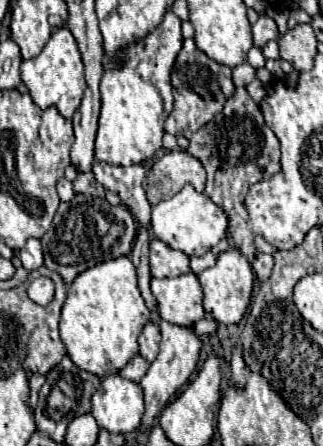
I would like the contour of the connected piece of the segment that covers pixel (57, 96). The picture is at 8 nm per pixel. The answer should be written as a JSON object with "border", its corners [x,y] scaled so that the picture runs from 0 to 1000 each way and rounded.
{"border":[[[189,61],[183,70],[170,70],[115,128],[65,141],[65,177],[84,191],[90,213],[108,226],[108,235],[121,235],[127,244],[170,240],[170,244],[183,244],[183,253],[195,262],[207,262],[207,267],[226,262],[269,191],[263,191],[257,141],[251,141],[251,123],[245,123],[232,83],[220,78],[220,70],[207,61]]]}

